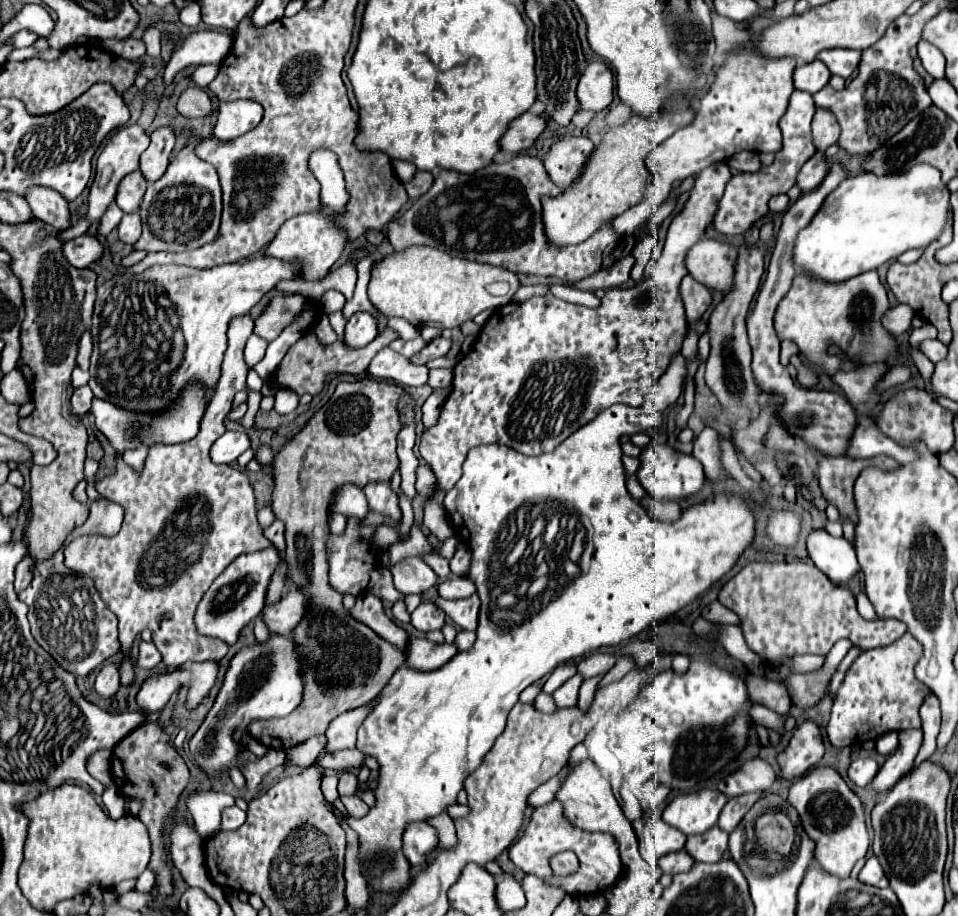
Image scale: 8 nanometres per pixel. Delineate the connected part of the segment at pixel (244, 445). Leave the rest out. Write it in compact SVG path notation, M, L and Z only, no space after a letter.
M228 430L214 442L210 456L212 456L212 462L216 464L232 464L248 448L250 448L250 438L246 432Z

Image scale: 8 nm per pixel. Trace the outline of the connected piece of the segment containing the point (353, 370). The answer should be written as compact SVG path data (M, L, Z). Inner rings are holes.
M384 328L368 346L364 346L364 348L348 348L348 346L344 346L342 340L336 340L336 342L330 344L330 346L322 346L322 344L318 342L316 334L306 332L306 338L300 338L300 340L288 350L286 358L282 360L282 366L278 366L278 370L276 370L276 374L270 378L270 382L272 382L274 386L278 386L278 388L290 388L290 390L298 392L300 396L306 394L306 392L318 394L318 392L322 390L324 378L326 378L328 374L344 374L344 372L346 372L346 374L358 376L358 374L366 372L370 360L372 360L384 346L388 346L394 338L398 338L398 334L396 334L394 330L390 330L390 328Z

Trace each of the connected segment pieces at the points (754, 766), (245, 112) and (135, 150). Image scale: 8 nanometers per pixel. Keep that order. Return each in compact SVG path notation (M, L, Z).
M754 758L754 760L746 762L738 772L724 778L718 784L718 790L724 792L728 798L736 798L746 792L772 790L776 780L778 780L778 772L774 770L774 766L770 766L762 758Z
M218 100L218 122L214 136L218 140L234 140L246 134L250 128L258 126L262 120L262 106L254 100L222 102Z
M124 126L120 128L106 144L106 148L102 150L102 154L98 156L98 162L96 162L96 178L92 182L92 188L90 188L90 196L88 196L88 211L86 217L78 221L78 226L70 228L64 232L58 233L58 238L62 242L74 238L74 236L80 236L86 232L86 228L89 228L92 222L100 219L102 214L105 212L106 204L112 204L116 192L118 192L118 182L122 182L122 178L134 170L138 170L138 162L140 162L140 154L146 150L148 146L148 136L146 132L140 128L140 126Z

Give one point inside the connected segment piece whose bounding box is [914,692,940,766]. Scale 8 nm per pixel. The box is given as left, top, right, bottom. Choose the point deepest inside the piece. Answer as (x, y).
(930, 710)

